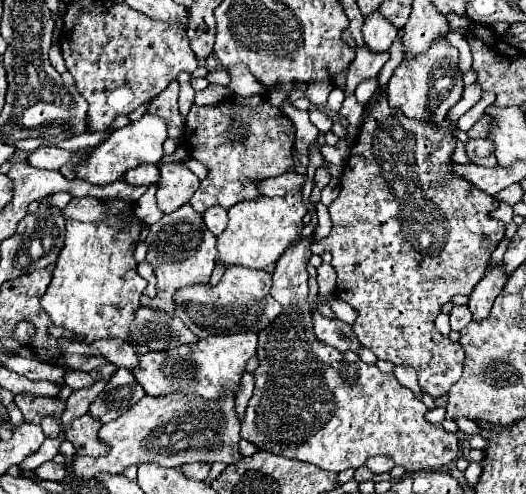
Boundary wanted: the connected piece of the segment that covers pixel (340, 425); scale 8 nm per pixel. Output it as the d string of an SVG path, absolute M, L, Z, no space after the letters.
M306 238L296 248L288 248L276 262L270 294L282 304L282 312L268 328L264 328L264 332L260 332L256 352L258 368L252 372L256 386L242 422L242 438L256 444L260 450L268 450L284 458L296 458L336 474L348 468L360 468L368 458L378 454L390 456L398 466L404 466L408 474L436 470L454 462L458 456L456 434L446 432L440 424L428 422L424 418L428 408L410 388L402 386L394 374L380 372L376 364L364 364L356 352L338 352L316 338L308 306L306 264L312 254L310 242L312 238Z

